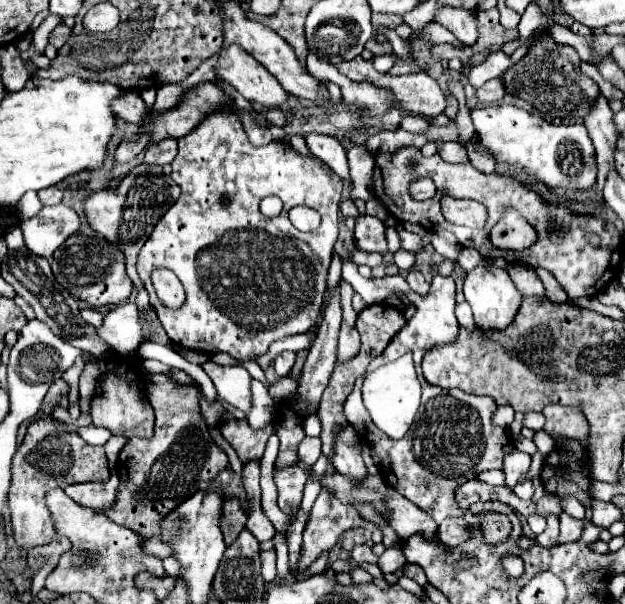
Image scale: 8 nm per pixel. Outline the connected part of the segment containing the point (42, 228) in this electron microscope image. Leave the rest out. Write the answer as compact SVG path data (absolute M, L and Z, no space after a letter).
M65 205L43 207L35 217L25 219L21 223L25 247L31 253L45 259L49 259L55 253L55 249L77 231L79 217L71 207Z

